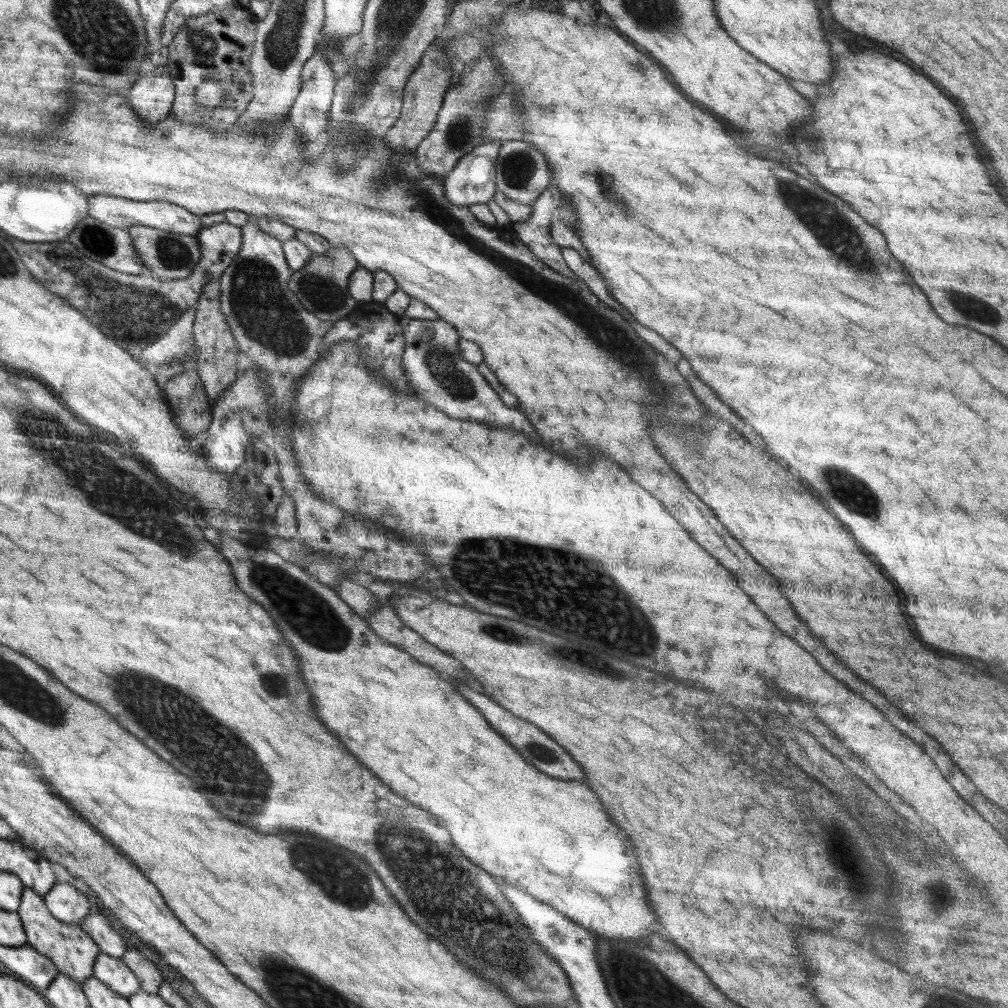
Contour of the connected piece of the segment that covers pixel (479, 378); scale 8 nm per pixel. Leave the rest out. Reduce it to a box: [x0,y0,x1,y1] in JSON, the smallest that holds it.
[399,316,536,436]

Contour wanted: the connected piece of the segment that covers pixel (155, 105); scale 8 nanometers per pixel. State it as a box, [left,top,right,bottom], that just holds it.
[127,66,175,122]

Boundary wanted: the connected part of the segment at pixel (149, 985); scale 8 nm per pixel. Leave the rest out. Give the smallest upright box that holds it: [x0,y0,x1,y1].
[123,947,165,994]

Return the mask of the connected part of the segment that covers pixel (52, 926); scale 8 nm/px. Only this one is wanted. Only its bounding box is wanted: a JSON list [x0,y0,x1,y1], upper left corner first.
[17,888,102,985]

